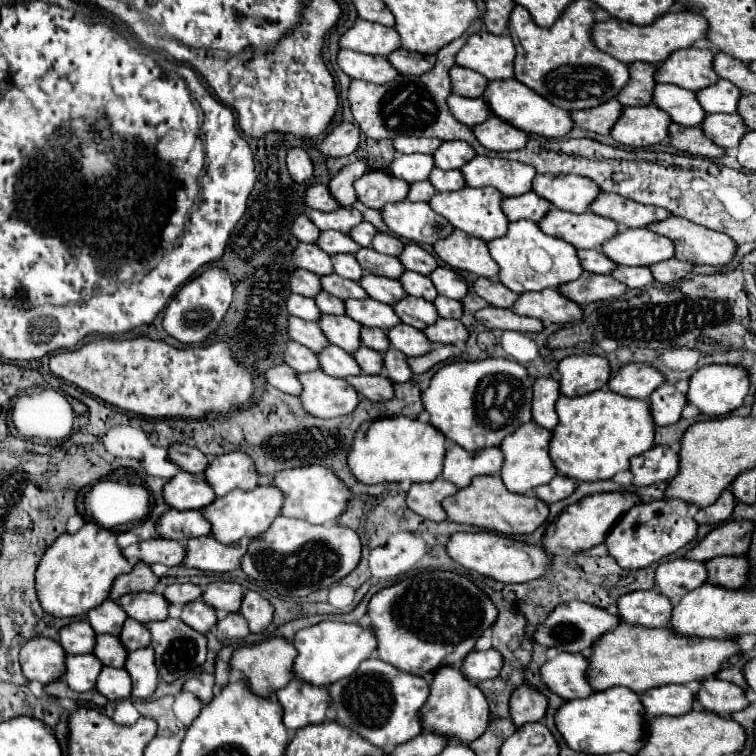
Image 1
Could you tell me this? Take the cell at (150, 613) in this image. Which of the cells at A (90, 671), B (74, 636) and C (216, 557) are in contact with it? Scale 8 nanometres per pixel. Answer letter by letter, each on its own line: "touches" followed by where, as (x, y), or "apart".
A: apart
B: apart
C: apart

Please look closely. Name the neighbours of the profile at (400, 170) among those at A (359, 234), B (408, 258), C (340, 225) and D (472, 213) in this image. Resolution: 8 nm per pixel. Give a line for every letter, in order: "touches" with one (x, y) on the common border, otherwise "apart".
A: apart
B: apart
C: apart
D: apart

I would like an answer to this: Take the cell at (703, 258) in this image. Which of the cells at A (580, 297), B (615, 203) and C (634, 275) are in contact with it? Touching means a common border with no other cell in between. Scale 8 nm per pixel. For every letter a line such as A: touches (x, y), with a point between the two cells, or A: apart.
A: apart
B: touches (658, 220)
C: apart

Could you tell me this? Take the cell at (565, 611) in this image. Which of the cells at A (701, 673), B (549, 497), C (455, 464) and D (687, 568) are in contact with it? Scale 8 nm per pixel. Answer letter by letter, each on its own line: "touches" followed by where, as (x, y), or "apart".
A: touches (602, 636)
B: apart
C: apart
D: apart

